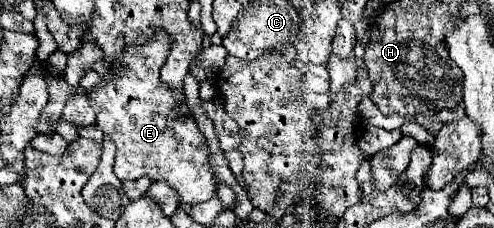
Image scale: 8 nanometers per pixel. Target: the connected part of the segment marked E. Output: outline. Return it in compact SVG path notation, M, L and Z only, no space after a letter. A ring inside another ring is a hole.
M153 30L151 42L147 44L133 44L125 46L123 52L117 54L113 64L109 64L111 78L101 78L101 82L89 90L89 100L97 114L97 128L115 140L115 174L121 182L125 180L137 180L141 176L149 176L153 182L165 180L169 182L181 196L181 202L185 204L199 204L217 194L215 178L209 170L209 148L205 144L205 138L201 130L197 128L197 122L193 114L189 112L185 104L185 94L181 90L175 90L171 86L165 86L165 82L159 76L161 66L165 64L169 56L169 46L173 38L165 30Z

